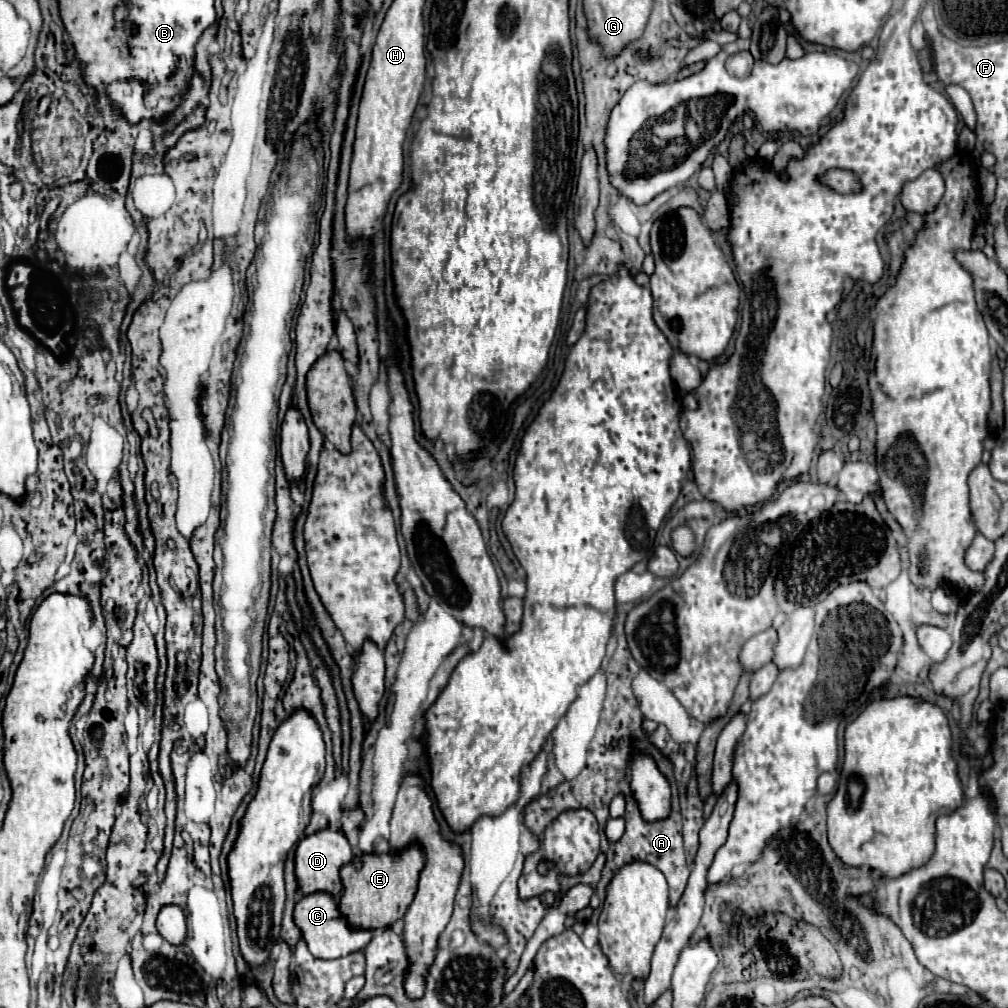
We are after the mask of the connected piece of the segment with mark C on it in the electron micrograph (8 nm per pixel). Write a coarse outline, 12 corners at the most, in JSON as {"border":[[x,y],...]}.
{"border":[[326,893],[302,897],[294,923],[310,953],[360,951],[372,931],[352,931]]}

